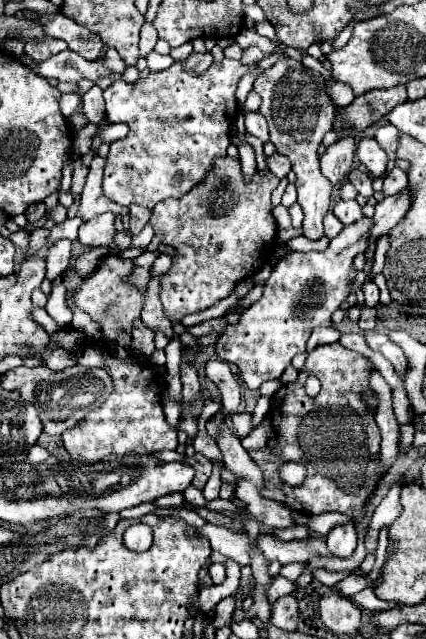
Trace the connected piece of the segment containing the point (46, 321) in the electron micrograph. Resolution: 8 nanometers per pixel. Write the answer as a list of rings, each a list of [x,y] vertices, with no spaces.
[[[32,307],[32,317],[48,331],[48,333],[54,333],[54,331],[58,331],[58,329],[64,329],[62,325],[58,325],[48,313],[46,313],[46,309],[40,309],[40,307]]]

